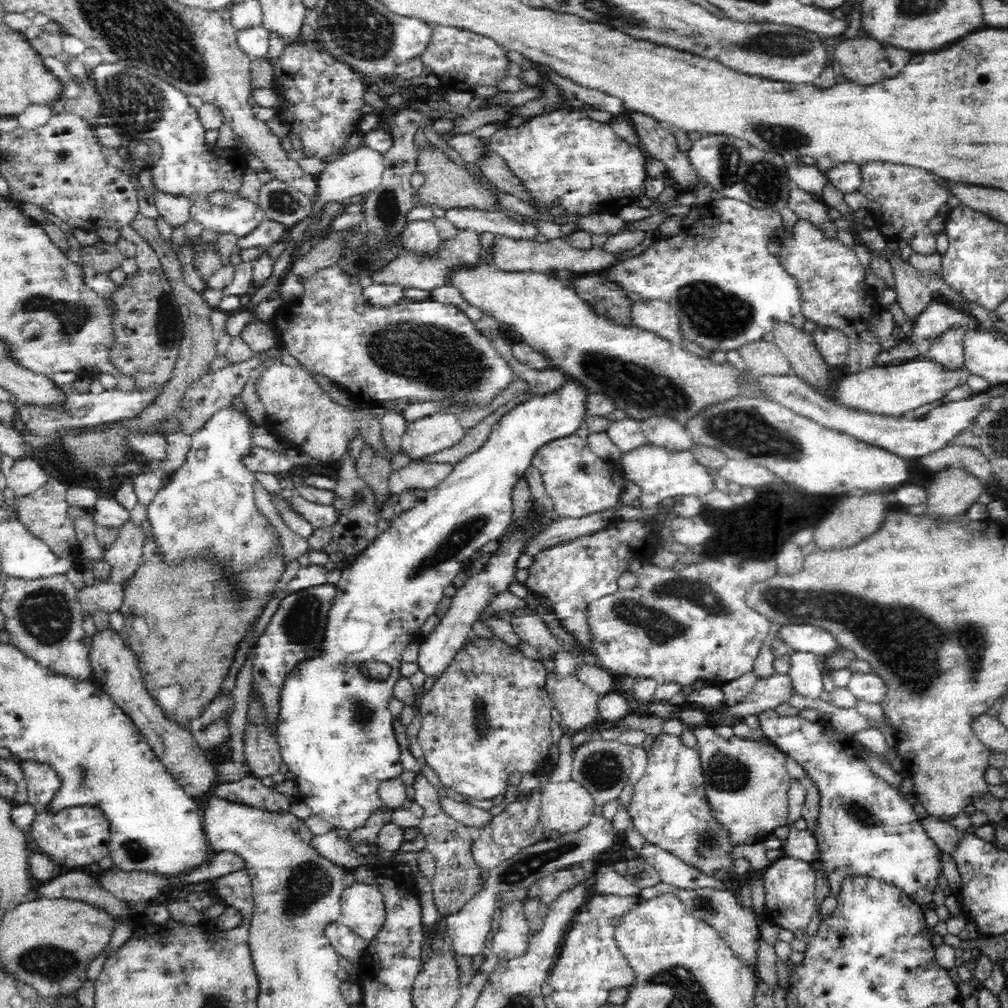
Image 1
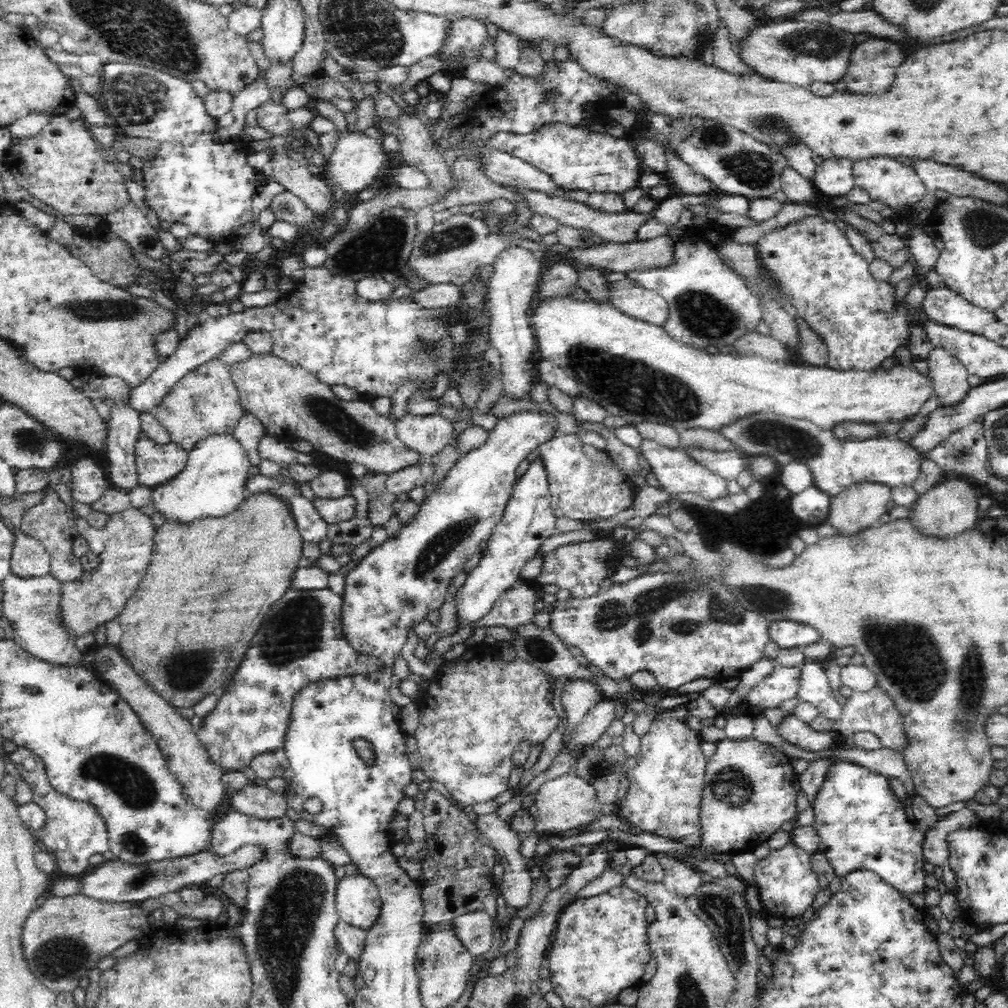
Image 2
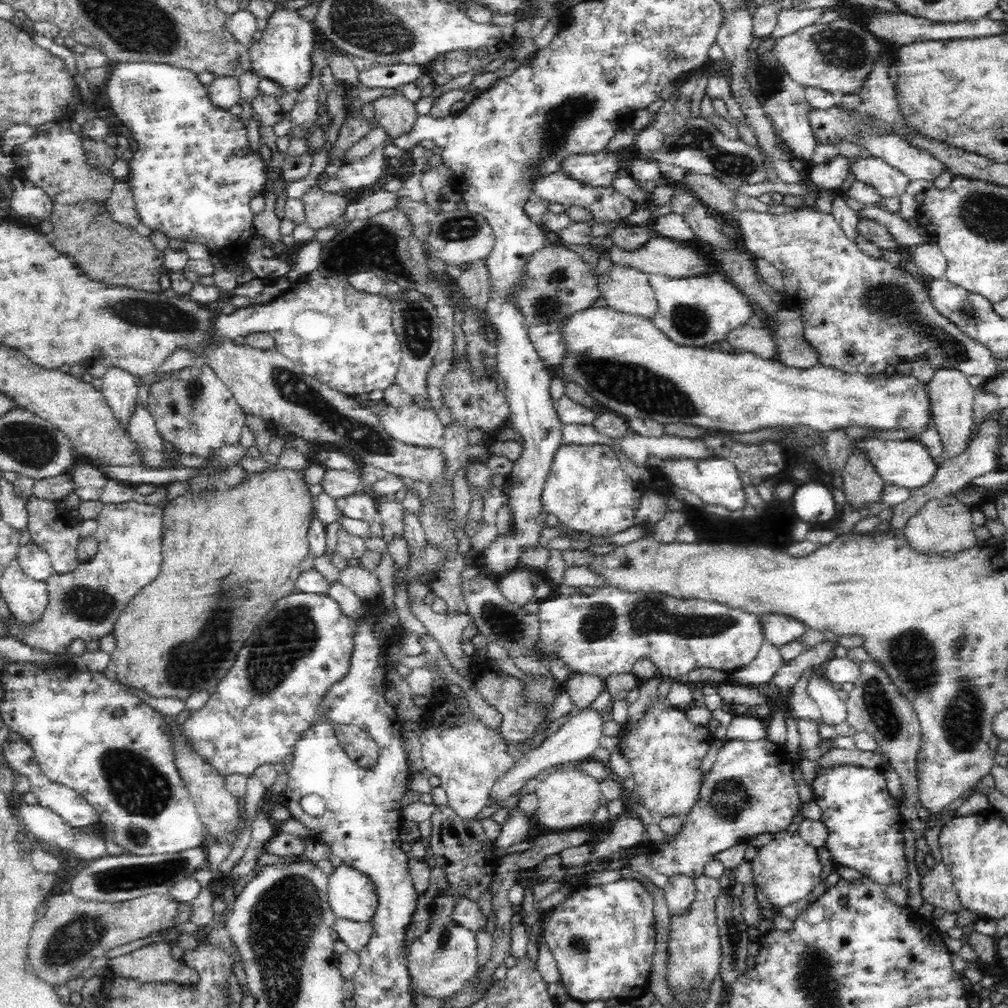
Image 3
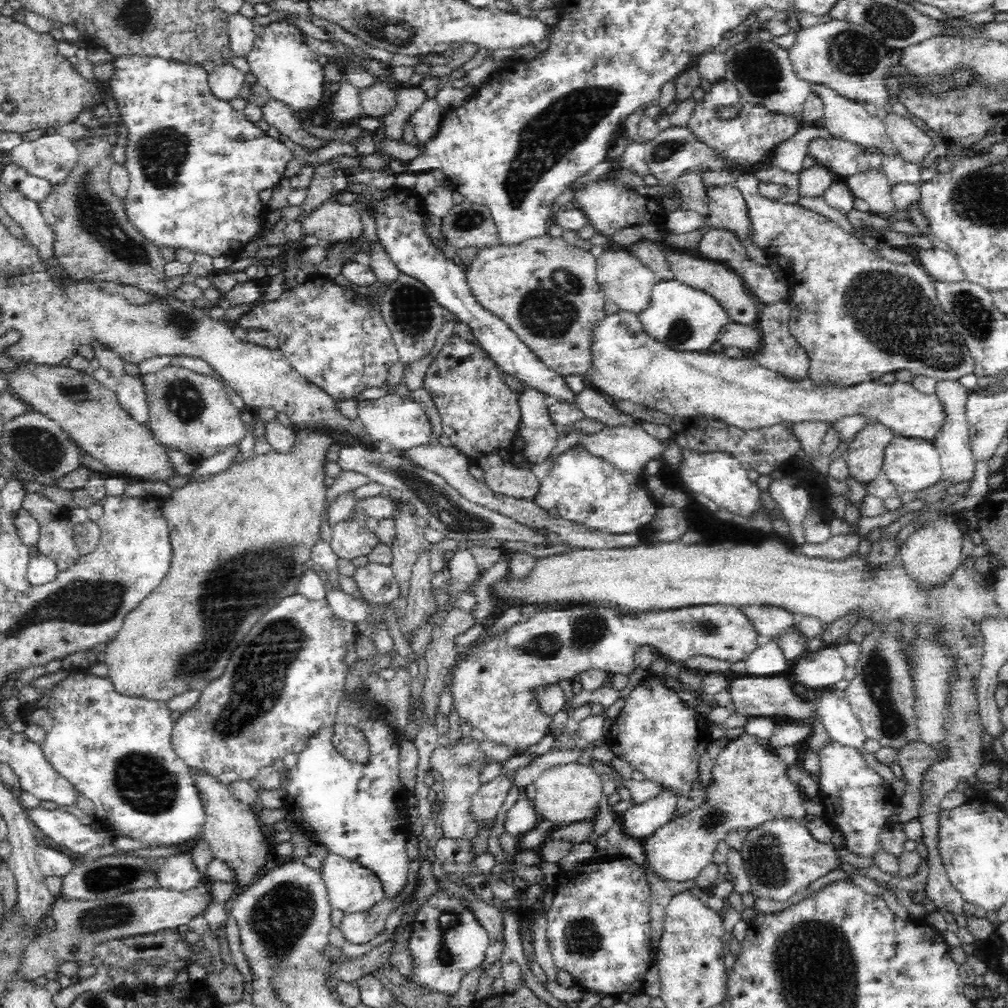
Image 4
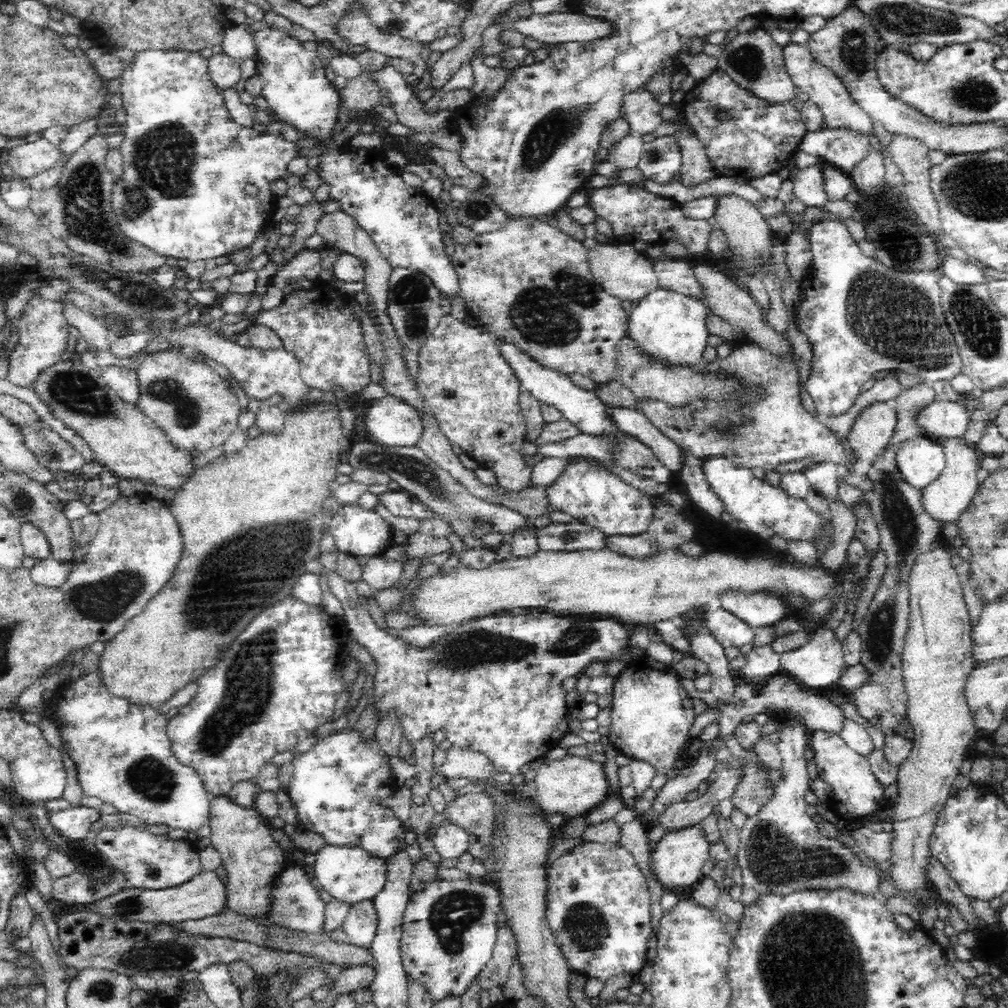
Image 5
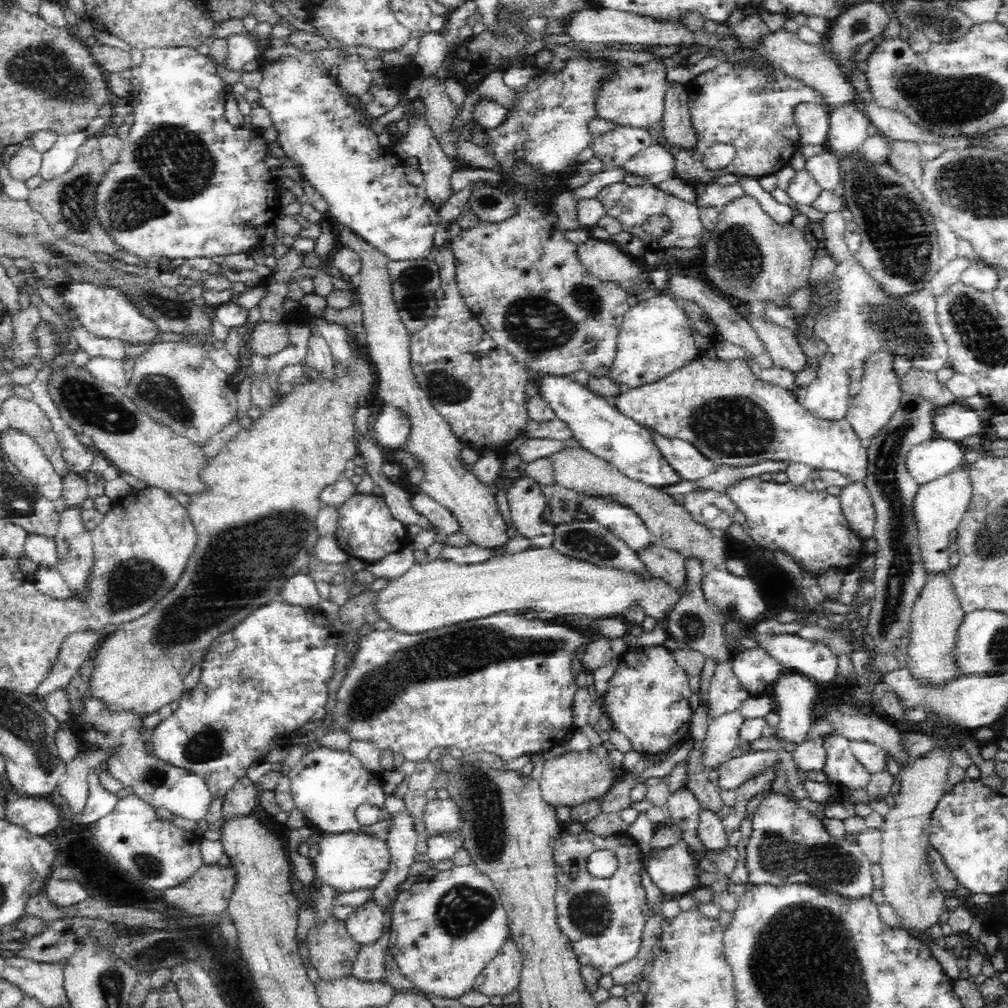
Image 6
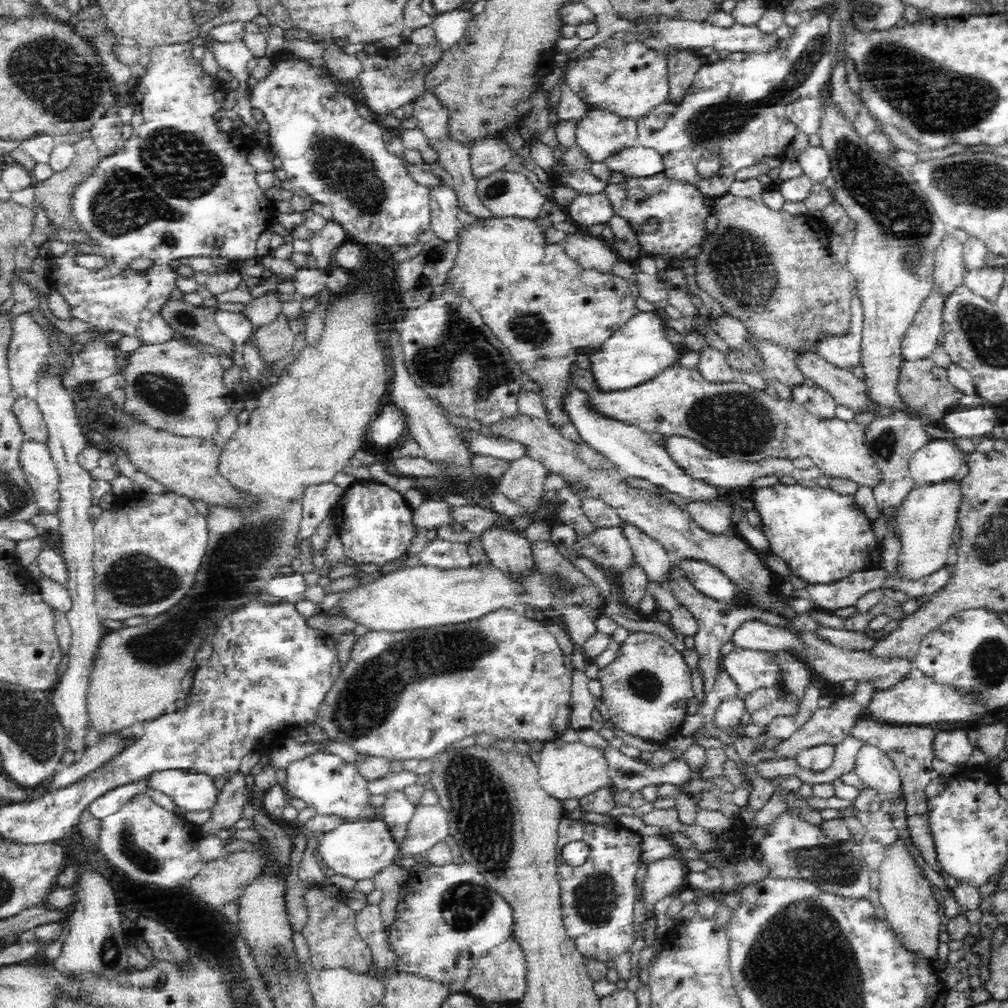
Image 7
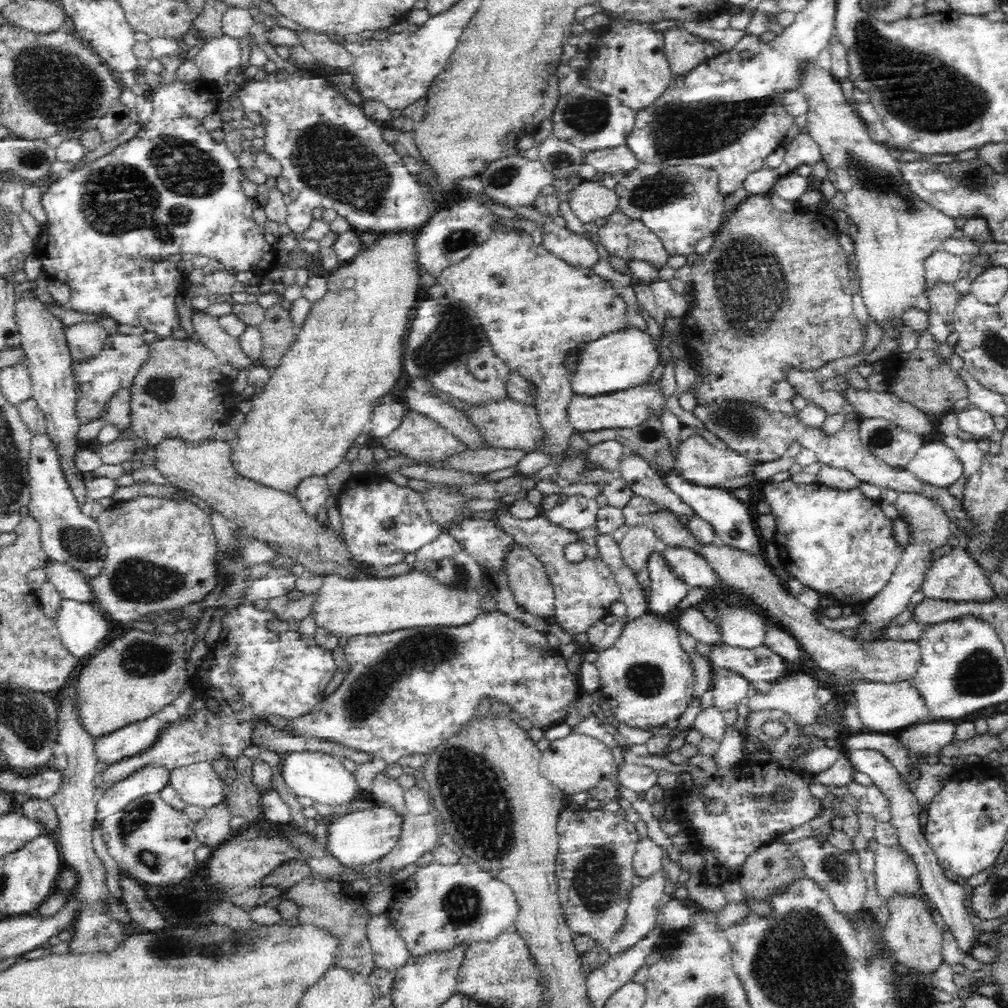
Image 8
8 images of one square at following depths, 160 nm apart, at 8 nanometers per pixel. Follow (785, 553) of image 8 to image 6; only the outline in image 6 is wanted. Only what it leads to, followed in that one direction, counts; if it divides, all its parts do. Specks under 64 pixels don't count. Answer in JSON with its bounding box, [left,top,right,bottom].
[726,476,872,577]

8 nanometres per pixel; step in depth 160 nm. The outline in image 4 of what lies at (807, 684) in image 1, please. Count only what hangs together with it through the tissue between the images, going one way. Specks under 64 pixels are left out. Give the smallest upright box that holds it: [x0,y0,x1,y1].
[814,690,869,750]

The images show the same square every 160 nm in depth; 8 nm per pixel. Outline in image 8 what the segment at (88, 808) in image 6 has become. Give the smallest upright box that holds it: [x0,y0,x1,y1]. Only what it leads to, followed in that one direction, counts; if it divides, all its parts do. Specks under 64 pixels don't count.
[96,766,171,824]

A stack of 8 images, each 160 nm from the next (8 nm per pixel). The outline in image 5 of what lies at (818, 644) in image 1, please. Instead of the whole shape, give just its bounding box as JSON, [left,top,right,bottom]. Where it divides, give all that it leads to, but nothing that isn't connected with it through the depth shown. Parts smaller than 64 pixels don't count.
[717,587,787,631]

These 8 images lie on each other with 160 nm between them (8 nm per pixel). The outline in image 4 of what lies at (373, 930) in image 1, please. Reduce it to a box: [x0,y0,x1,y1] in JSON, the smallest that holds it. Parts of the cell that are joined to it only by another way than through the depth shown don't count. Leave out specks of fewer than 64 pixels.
[319,853,384,913]

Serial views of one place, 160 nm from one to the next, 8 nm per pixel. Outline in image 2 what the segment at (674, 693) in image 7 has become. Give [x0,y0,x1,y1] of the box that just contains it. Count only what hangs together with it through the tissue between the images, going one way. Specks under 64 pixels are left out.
[617,716,709,847]

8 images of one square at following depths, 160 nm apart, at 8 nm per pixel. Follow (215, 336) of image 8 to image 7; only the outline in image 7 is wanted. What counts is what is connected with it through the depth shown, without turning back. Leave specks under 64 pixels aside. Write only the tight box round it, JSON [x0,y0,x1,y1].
[162,300,236,357]

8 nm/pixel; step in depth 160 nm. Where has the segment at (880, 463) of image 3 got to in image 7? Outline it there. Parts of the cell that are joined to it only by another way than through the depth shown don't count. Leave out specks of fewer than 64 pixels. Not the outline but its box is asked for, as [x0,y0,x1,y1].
[910,437,963,486]

